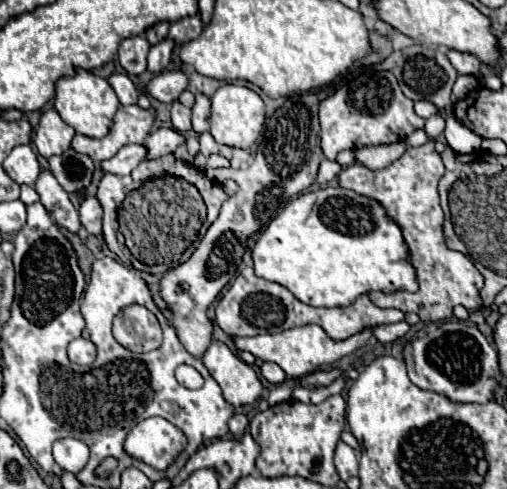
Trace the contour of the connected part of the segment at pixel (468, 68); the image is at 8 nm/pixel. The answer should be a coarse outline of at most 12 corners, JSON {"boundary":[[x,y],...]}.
{"boundary":[[446,50],[458,74],[476,76],[480,60],[474,54]]}

